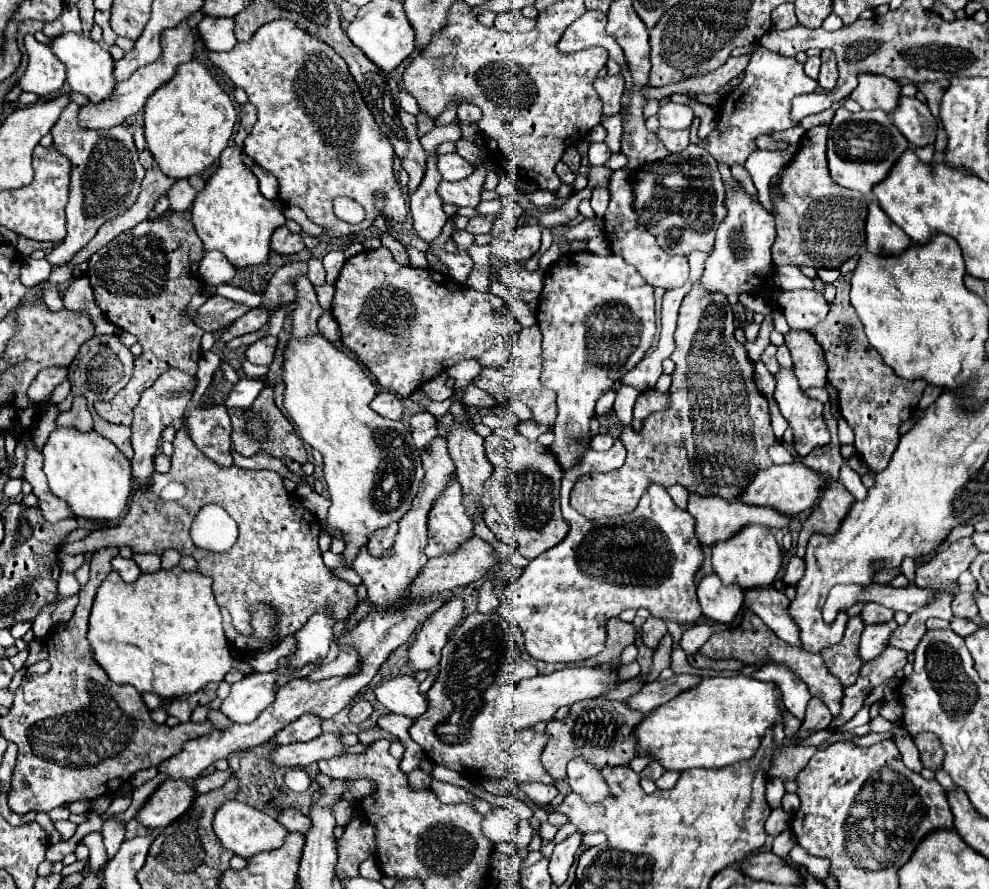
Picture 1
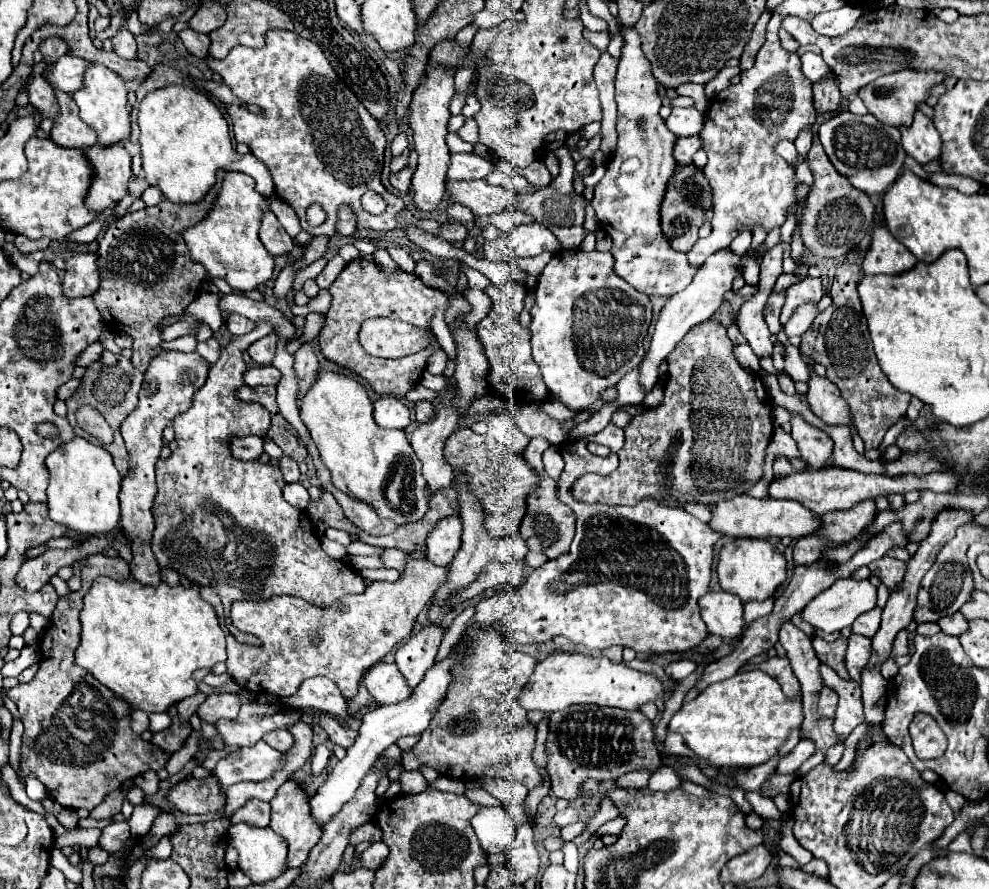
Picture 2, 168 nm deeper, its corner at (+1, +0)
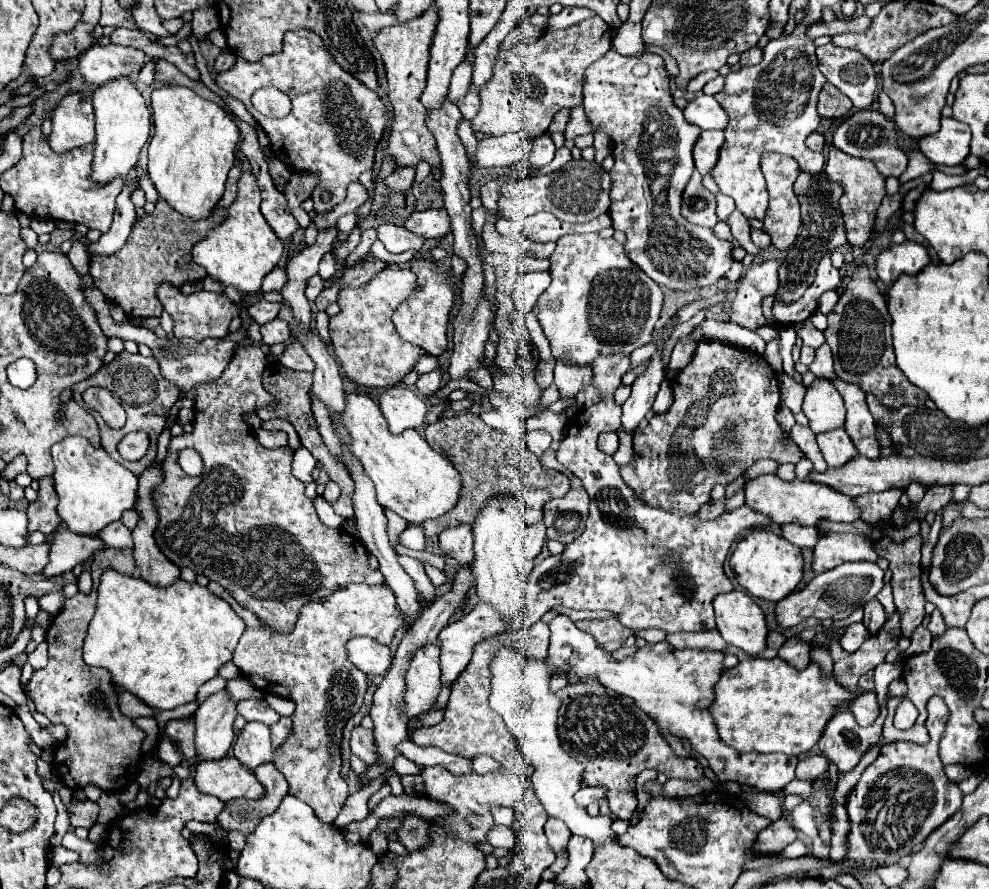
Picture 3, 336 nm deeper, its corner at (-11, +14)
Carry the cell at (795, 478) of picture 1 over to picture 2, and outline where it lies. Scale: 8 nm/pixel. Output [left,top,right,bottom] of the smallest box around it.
[767,466,955,516]

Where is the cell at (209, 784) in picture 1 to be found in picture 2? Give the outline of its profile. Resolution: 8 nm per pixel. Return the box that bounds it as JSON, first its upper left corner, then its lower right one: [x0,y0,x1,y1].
[213,740,285,788]

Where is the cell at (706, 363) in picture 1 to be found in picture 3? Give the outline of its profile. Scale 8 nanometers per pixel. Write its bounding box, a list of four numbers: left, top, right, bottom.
[621,340,803,516]

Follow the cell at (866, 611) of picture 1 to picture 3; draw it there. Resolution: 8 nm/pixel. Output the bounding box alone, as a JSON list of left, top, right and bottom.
[863,598,885,636]

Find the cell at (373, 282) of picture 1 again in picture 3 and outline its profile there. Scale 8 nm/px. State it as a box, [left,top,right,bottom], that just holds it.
[329,270,423,386]

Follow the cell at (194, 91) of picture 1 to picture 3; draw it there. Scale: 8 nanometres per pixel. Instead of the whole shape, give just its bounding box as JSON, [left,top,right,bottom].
[149,86,239,220]

